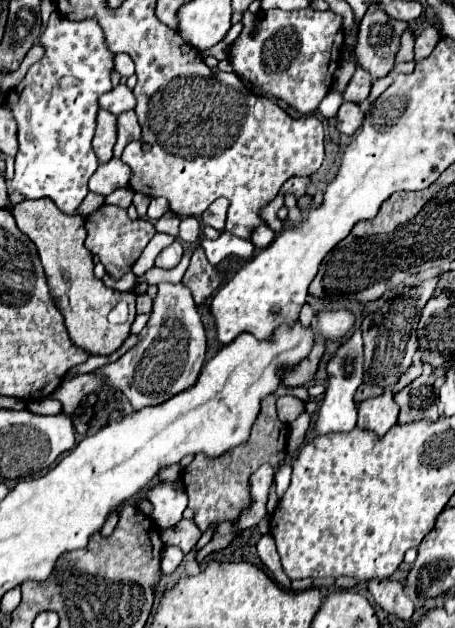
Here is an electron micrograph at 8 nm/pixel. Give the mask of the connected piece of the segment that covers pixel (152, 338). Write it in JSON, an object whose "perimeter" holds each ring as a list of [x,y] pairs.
{"perimeter":[[[158,284],[158,296],[154,298],[152,318],[140,332],[140,342],[116,362],[104,364],[72,380],[64,380],[60,388],[52,394],[52,398],[64,406],[64,412],[68,416],[80,406],[80,400],[84,396],[100,396],[100,392],[106,390],[124,392],[124,396],[132,402],[134,410],[156,406],[172,398],[174,394],[190,388],[196,382],[204,364],[204,354],[206,334],[190,290],[184,284]]]}

